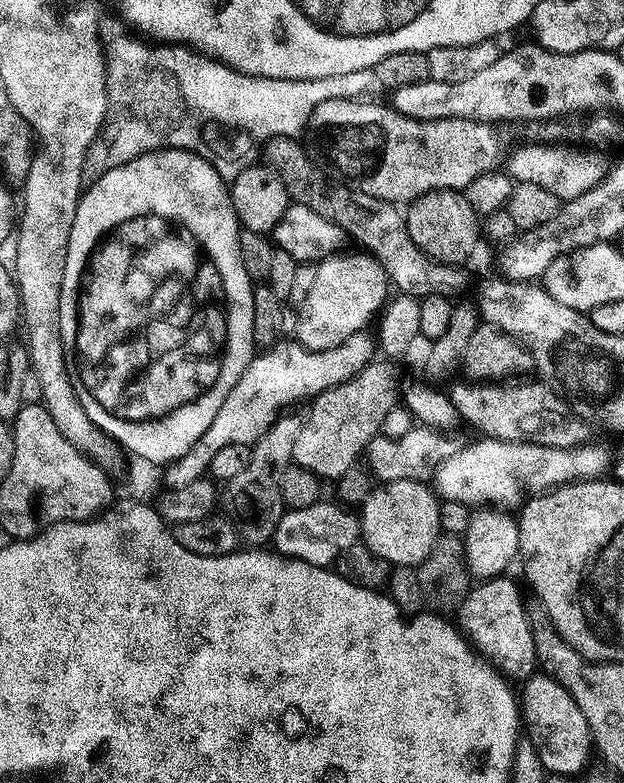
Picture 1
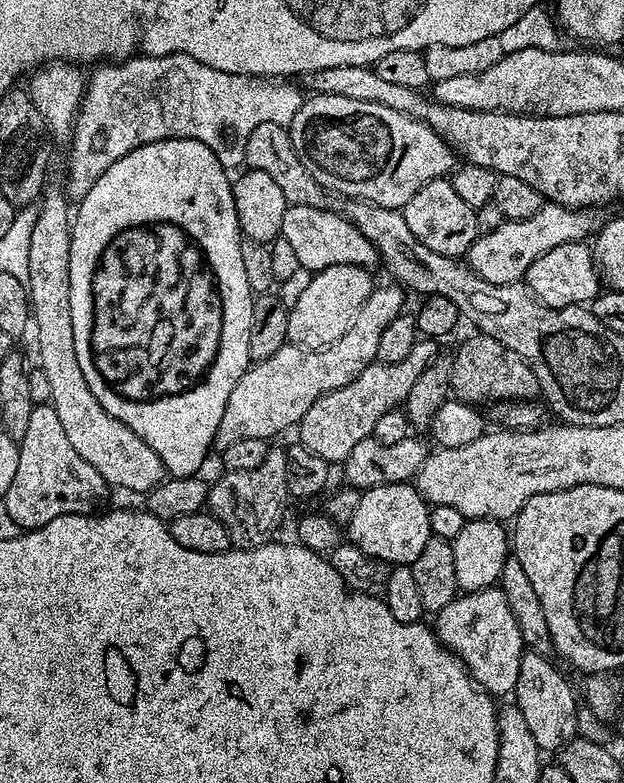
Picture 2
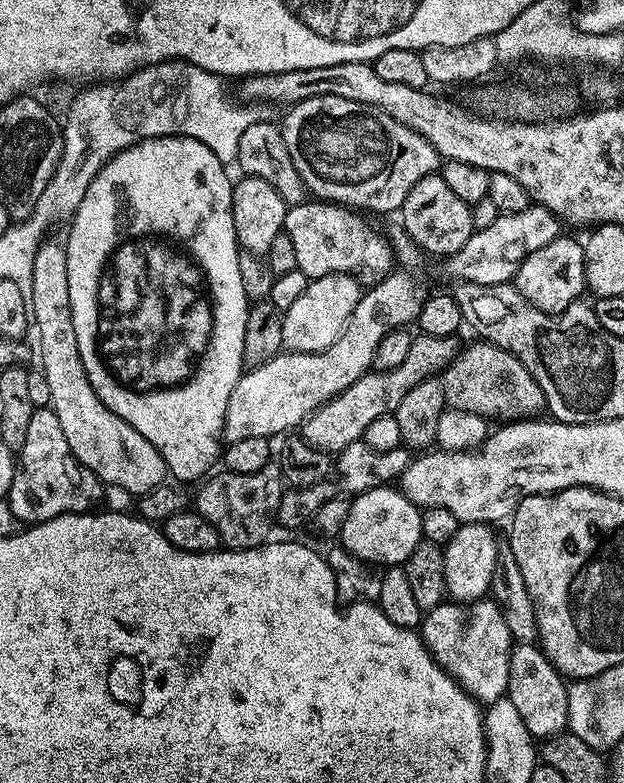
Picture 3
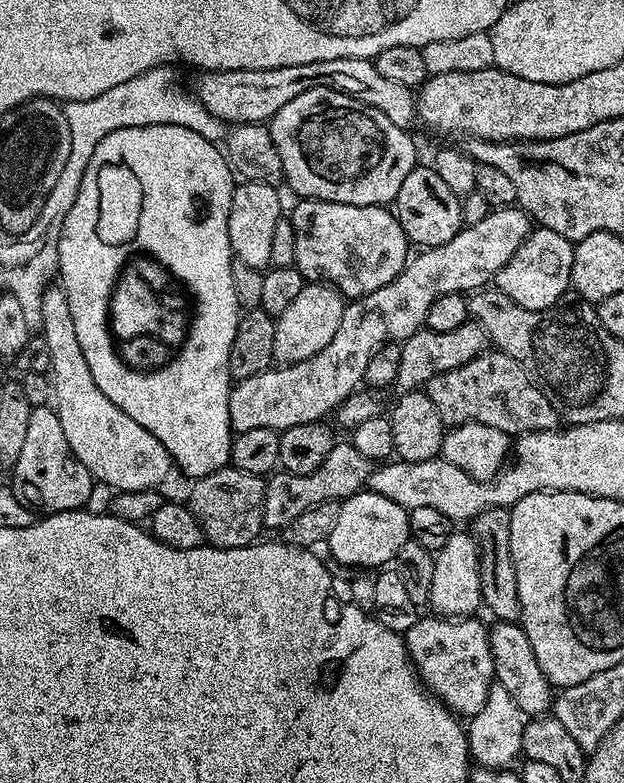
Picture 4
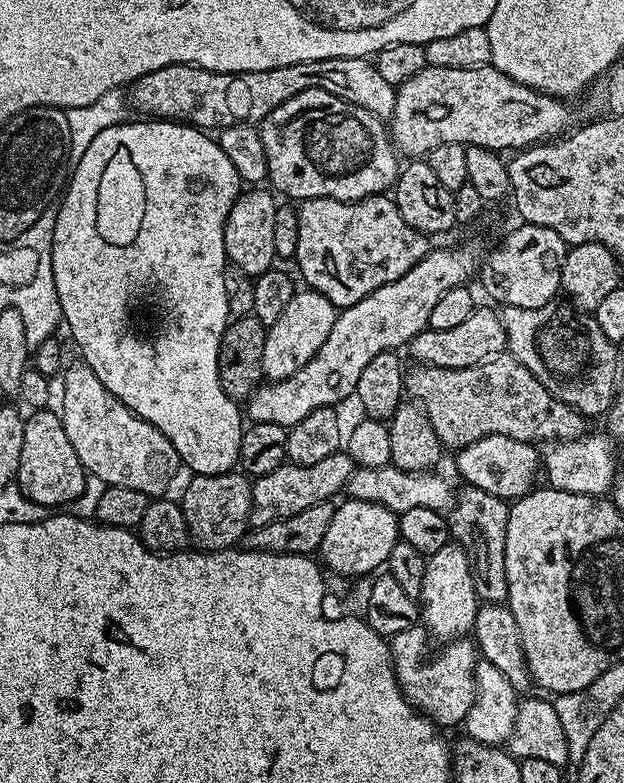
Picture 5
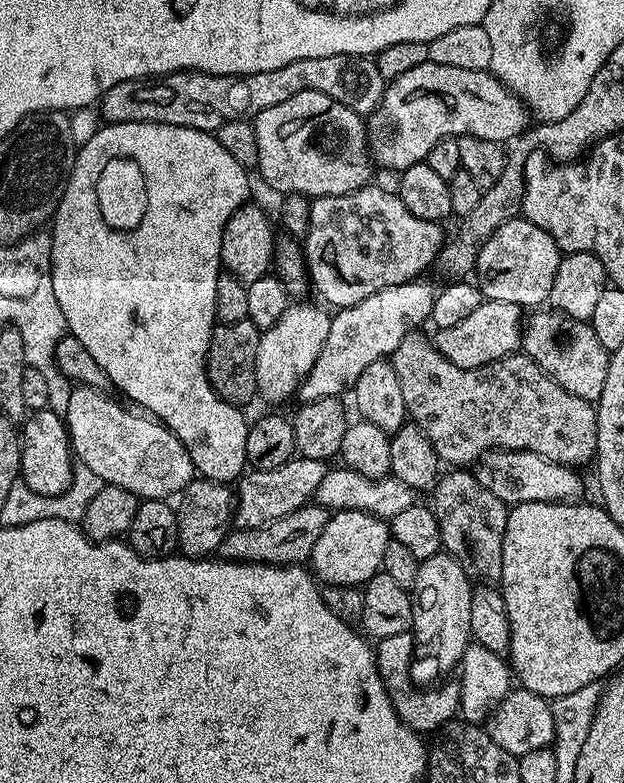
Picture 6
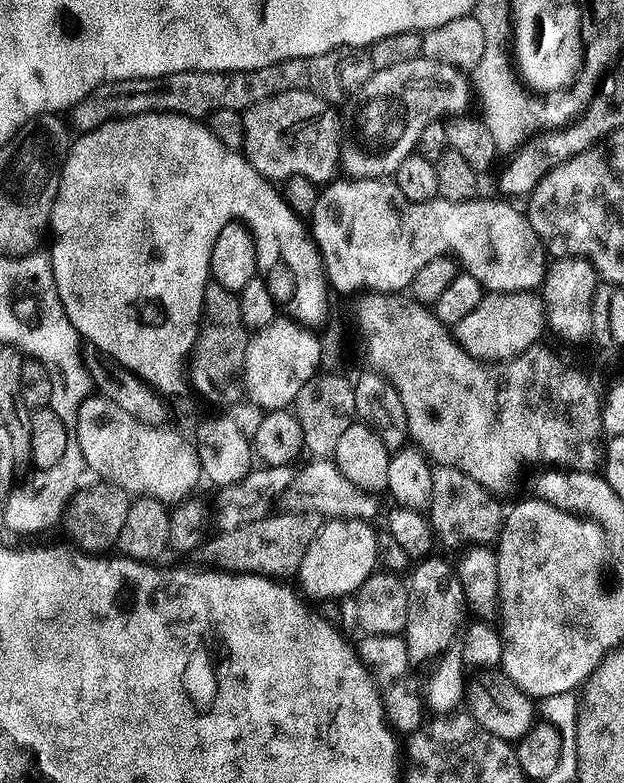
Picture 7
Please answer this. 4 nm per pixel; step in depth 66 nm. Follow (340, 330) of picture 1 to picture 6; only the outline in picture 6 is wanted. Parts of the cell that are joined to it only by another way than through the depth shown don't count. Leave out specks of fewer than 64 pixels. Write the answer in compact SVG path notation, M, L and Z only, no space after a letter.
M289 303L286 314L282 314L274 326L261 331L256 359L256 390L261 401L294 396L314 362L318 362L322 346L326 346L326 334L330 334L332 316L327 307L316 304Z

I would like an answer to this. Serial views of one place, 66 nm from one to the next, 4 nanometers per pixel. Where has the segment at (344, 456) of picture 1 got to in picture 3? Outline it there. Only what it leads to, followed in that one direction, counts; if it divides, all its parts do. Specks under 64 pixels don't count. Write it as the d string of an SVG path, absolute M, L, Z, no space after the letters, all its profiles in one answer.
M417 335L413 339L406 358L399 366L388 368L385 372L370 370L354 386L342 390L333 400L328 400L317 408L302 425L302 435L316 448L329 454L338 454L350 442L362 440L366 426L374 422L374 418L382 418L395 413L398 402L418 386L418 382L439 377L462 351L461 337L455 336L425 336Z

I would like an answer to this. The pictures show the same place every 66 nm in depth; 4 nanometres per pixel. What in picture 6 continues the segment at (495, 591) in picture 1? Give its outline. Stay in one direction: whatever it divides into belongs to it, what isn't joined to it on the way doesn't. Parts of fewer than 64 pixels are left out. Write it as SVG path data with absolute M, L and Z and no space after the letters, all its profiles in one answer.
M412 632L390 634L390 638L376 640L374 651L380 677L386 686L386 694L390 698L398 718L407 728L421 734L432 731L432 733L435 733L457 719L460 711L459 683L444 684L441 688L419 688L412 681L412 652L414 653L414 636Z

